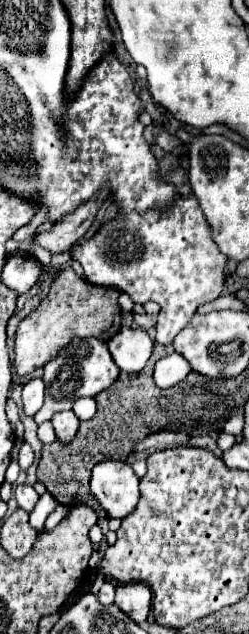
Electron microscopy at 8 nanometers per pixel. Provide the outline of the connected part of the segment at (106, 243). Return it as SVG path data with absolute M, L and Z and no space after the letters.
M177 196L167 210L119 214L91 238L77 244L71 256L83 266L89 282L127 292L133 302L157 302L161 310L155 342L159 344L171 344L177 332L191 320L197 306L215 300L225 284L227 258L213 242L195 196Z

